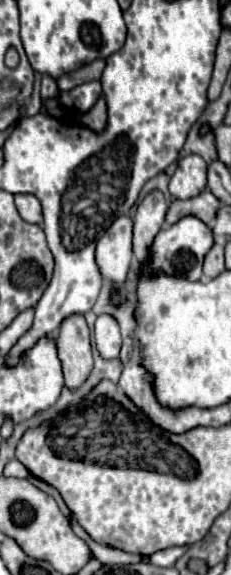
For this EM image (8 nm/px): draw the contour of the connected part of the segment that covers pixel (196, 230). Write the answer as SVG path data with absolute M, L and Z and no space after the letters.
M185 216L185 218L181 218L177 224L173 224L171 228L161 230L161 232L155 236L153 244L149 246L149 250L151 250L149 262L143 264L143 266L139 266L137 270L129 270L127 282L121 284L121 286L115 286L115 290L113 290L111 296L109 296L109 302L111 302L113 306L123 304L123 302L127 300L127 296L135 292L137 280L139 280L141 276L151 276L151 274L155 274L155 272L161 272L161 274L165 274L165 276L175 276L175 278L187 278L187 280L191 280L191 282L199 280L199 276L201 276L201 264L203 264L205 252L207 252L211 246L213 246L213 234L211 234L211 230L209 230L205 224L201 224L201 220L197 220L195 216Z

